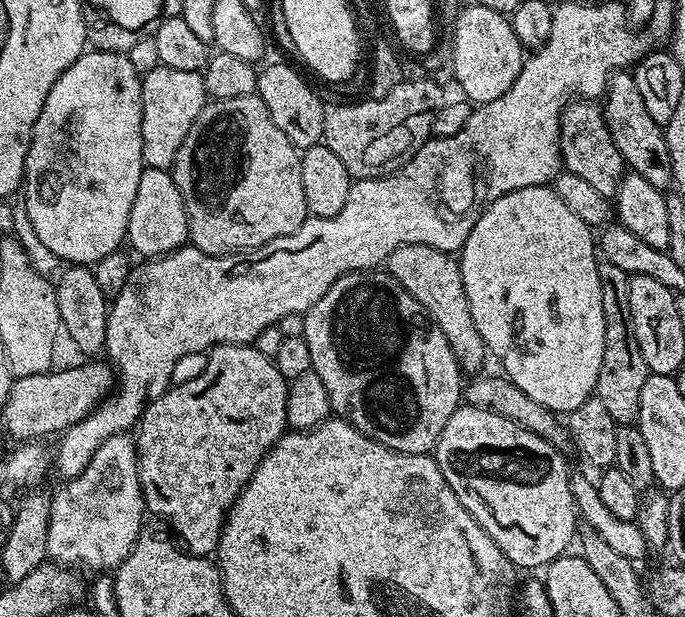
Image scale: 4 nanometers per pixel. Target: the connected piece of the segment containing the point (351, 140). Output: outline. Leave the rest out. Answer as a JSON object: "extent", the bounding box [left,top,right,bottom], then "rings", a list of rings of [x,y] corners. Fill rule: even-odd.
{"extent":[322,78,446,181],"rings":[[[405,78],[390,94],[377,100],[361,100],[364,100],[361,104],[340,102],[337,108],[329,107],[324,114],[322,142],[338,154],[353,181],[378,180],[406,166],[432,136],[434,114],[446,103],[446,95],[432,80]]]}

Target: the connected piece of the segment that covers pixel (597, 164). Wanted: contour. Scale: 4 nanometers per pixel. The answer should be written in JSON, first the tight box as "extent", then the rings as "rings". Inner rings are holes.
{"extent":[560,102,626,198],"rings":[[[572,102],[560,115],[560,158],[563,171],[578,174],[598,194],[609,198],[615,197],[620,179],[624,177],[626,165],[622,154],[618,154],[618,146],[614,146],[614,138],[610,138],[610,130],[606,126],[606,118],[601,105],[596,102]]]}

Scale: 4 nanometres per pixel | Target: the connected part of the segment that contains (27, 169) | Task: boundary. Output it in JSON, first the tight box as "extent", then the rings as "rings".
{"extent":[22,50,146,266],"rings":[[[99,50],[85,51],[69,68],[54,82],[50,94],[46,94],[46,102],[42,106],[42,114],[38,114],[38,122],[34,122],[34,130],[30,138],[30,150],[26,154],[24,167],[24,183],[22,199],[29,208],[30,221],[34,233],[39,240],[52,250],[60,262],[69,265],[83,264],[95,266],[106,254],[117,251],[125,243],[130,222],[130,206],[134,206],[134,194],[138,194],[138,178],[142,178],[146,167],[142,158],[142,102],[140,101],[141,77],[134,70],[127,55],[123,52],[101,52]]]}

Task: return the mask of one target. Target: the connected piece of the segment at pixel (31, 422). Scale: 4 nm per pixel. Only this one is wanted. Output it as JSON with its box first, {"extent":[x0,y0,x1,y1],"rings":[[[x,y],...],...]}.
{"extent":[2,362,114,442],"rings":[[[80,362],[61,372],[49,370],[42,374],[15,377],[10,386],[10,398],[2,410],[4,428],[16,442],[36,442],[47,432],[64,433],[67,428],[86,419],[114,391],[114,372],[107,363]]]}

